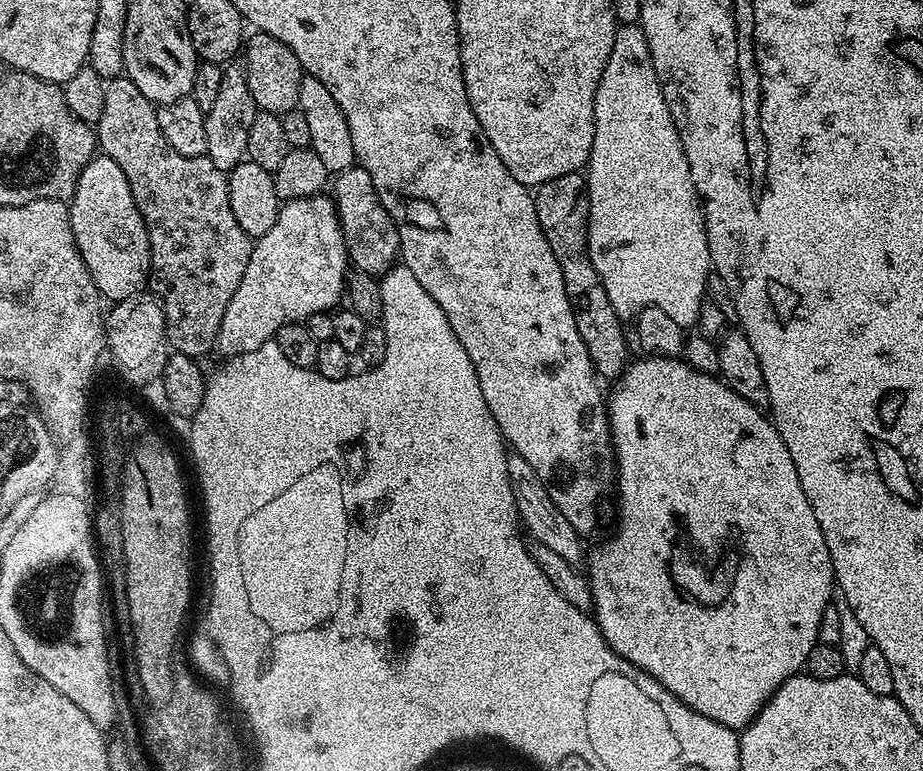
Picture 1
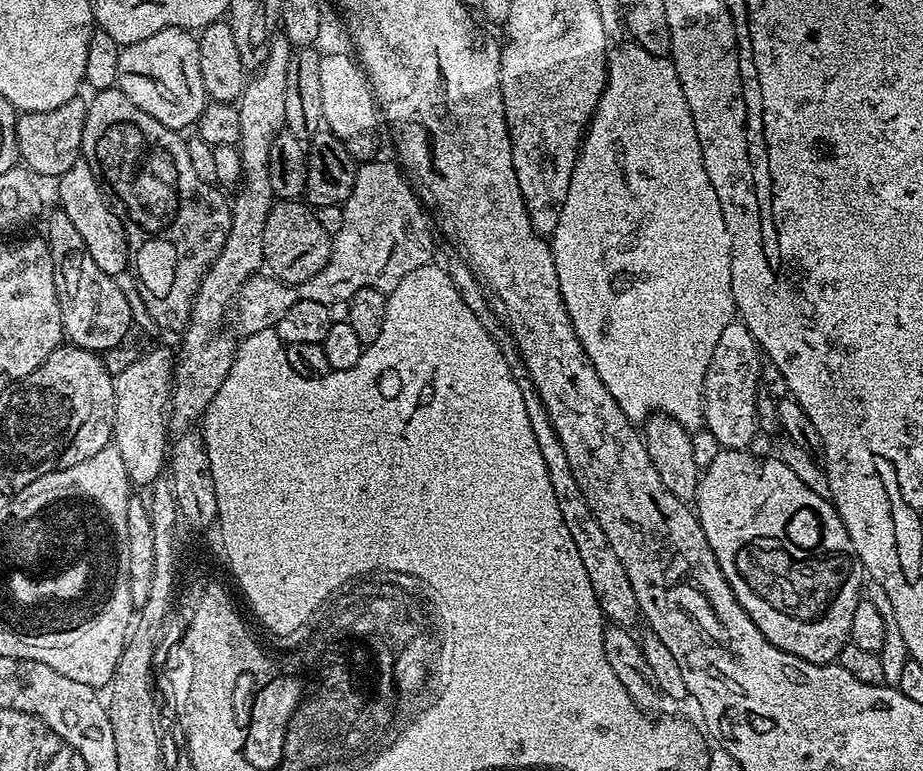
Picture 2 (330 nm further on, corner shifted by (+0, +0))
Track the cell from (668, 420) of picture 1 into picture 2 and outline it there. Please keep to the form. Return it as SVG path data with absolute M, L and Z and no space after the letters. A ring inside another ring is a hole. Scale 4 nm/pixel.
M748 450L717 453L708 468L706 464L701 471L694 511L734 598L774 646L811 664L833 663L849 643L854 606L862 599L862 585L866 580L864 565L850 542L842 518L836 513L836 505L831 499L814 494L780 460L763 460L751 456Z

